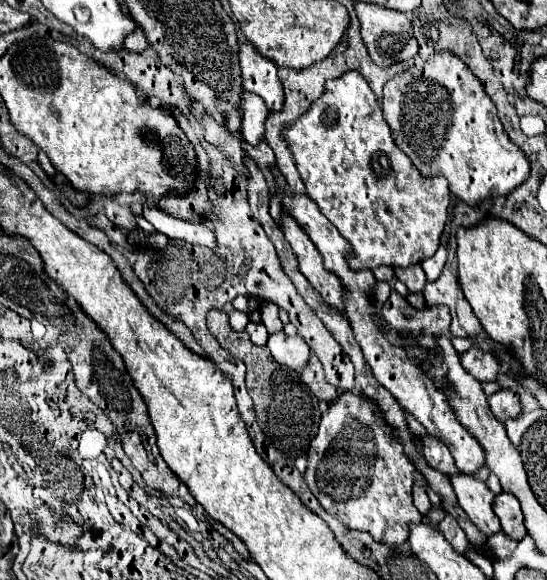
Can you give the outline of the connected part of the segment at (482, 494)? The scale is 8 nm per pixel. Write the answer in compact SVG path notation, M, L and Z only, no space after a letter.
M457 472L449 476L449 480L457 494L459 506L467 512L473 524L477 524L477 528L481 528L481 532L485 532L487 536L499 532L501 524L497 524L497 516L493 516L491 510L491 502L495 494L487 488L487 484L477 480L473 474L465 474L465 472Z

